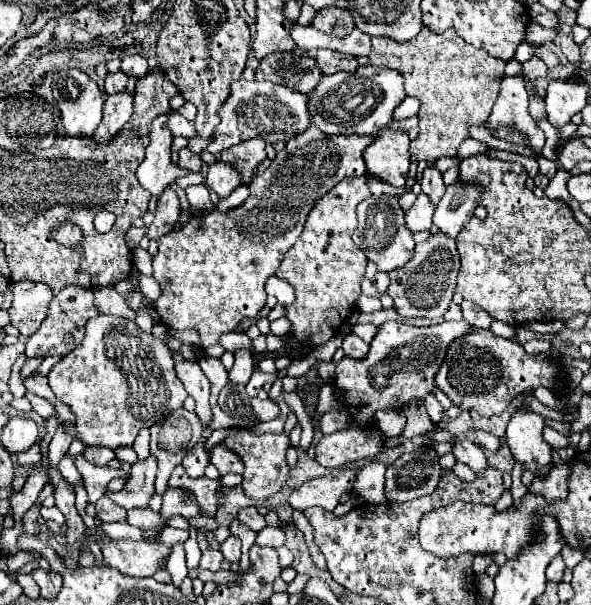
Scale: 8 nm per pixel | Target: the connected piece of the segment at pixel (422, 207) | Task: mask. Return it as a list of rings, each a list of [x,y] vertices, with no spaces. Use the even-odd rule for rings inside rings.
[[[423,192],[417,196],[415,204],[405,212],[407,218],[407,228],[411,228],[413,232],[419,230],[429,230],[431,228],[431,216],[435,212],[435,204],[431,202],[429,196],[425,196]]]

